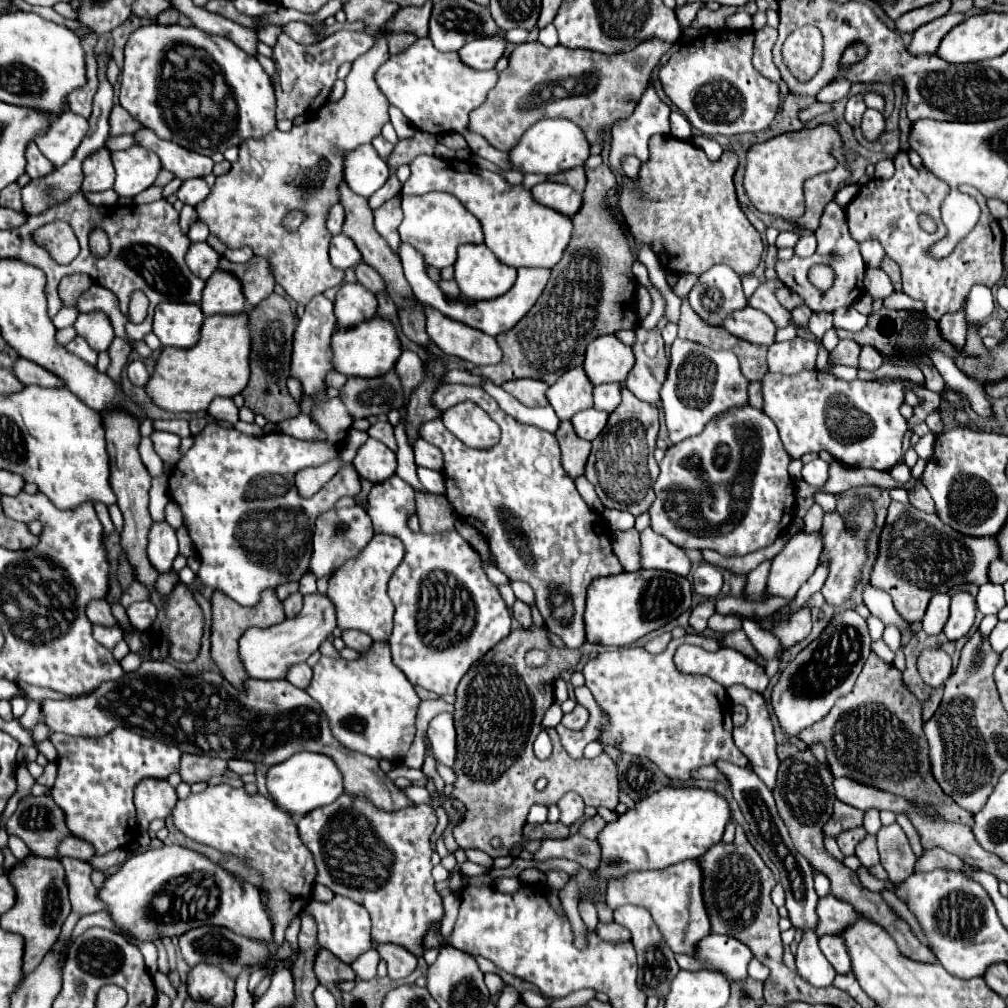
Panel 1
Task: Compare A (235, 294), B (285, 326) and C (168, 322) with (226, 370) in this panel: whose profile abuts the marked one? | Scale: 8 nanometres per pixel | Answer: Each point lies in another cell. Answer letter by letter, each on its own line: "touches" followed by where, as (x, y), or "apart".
A: touches (226, 316)
B: touches (249, 352)
C: touches (191, 346)

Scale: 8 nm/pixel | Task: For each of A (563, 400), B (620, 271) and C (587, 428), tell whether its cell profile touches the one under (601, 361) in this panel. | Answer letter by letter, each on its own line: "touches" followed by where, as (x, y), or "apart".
A: touches (587, 376)
B: touches (591, 342)
C: apart

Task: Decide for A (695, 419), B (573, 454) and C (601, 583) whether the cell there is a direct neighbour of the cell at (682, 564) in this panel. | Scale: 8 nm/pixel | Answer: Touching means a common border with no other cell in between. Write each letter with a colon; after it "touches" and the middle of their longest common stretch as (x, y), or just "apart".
A: apart
B: apart
C: touches (664, 570)

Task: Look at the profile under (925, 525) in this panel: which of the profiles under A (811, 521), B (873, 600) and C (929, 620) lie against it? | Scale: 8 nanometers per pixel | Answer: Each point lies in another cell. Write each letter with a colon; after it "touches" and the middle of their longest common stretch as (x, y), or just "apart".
A: apart
B: touches (891, 601)
C: touches (930, 601)

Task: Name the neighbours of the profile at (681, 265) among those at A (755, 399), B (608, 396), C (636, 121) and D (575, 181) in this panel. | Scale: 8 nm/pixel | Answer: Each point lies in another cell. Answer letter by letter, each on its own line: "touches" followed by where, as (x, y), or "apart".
A: apart
B: apart
C: touches (648, 144)
D: apart

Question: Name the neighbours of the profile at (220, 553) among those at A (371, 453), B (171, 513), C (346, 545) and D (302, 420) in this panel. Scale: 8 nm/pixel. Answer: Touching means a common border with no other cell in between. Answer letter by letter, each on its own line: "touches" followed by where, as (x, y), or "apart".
A: touches (356, 469)
B: touches (179, 509)
C: touches (312, 535)
D: touches (305, 438)

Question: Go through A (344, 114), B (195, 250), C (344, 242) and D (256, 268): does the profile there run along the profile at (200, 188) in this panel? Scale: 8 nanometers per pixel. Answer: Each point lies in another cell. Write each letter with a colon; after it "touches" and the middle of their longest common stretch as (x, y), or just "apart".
A: touches (204, 199)
B: apart
C: apart
D: apart

